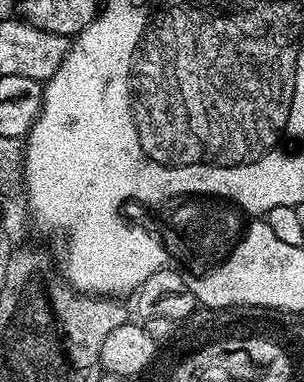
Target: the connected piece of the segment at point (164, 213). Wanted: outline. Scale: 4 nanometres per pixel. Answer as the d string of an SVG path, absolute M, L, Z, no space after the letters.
M184 194L180 198L170 198L159 207L160 231L164 247L169 255L181 262L185 271L207 272L219 266L235 248L240 235L246 229L246 218L237 207L227 200L199 194Z

